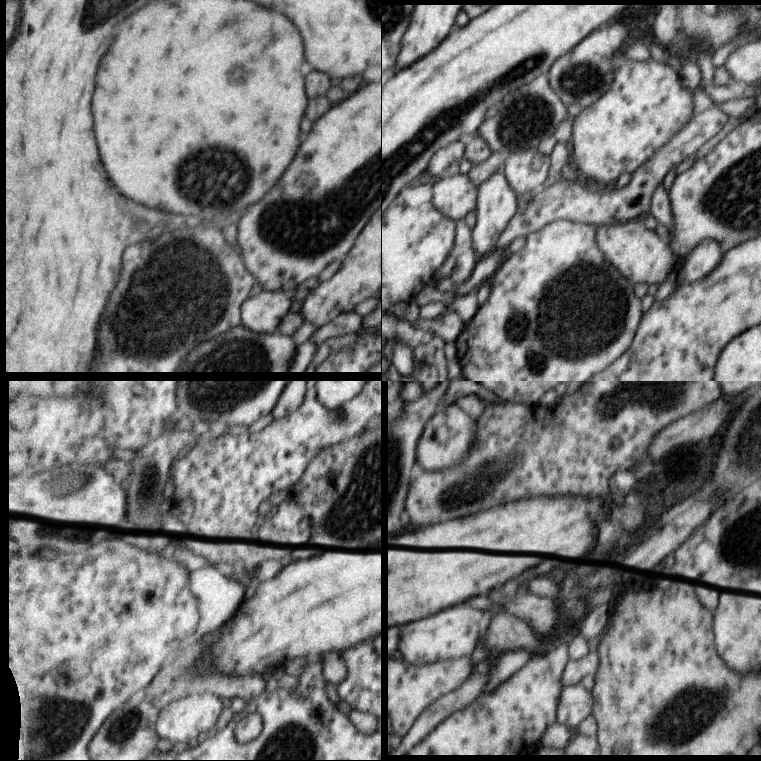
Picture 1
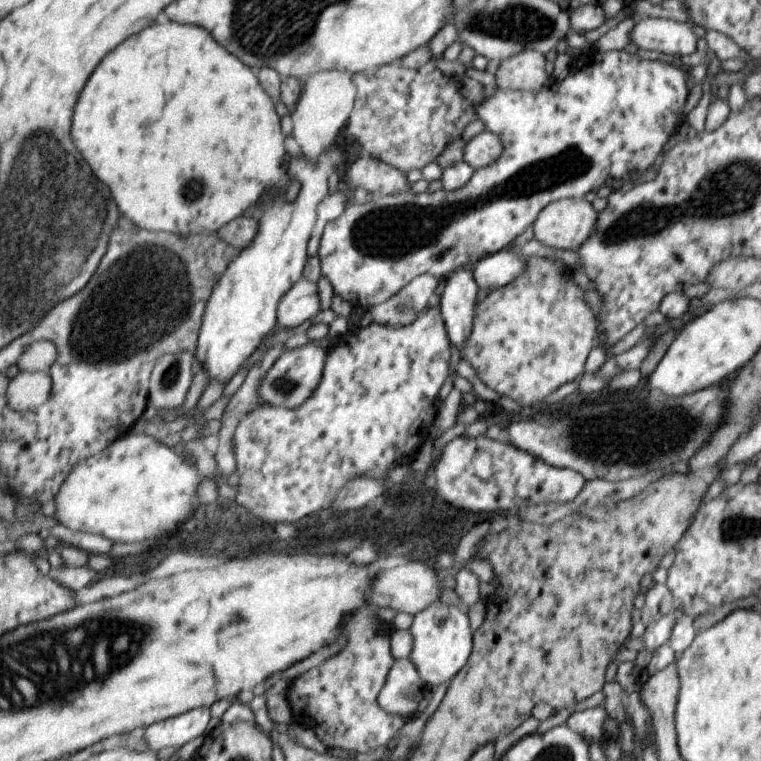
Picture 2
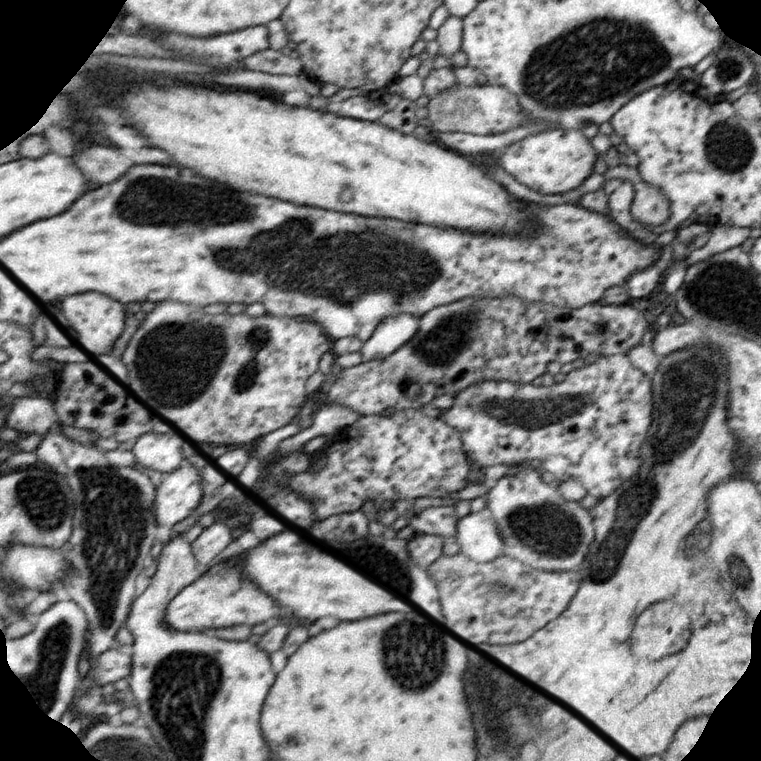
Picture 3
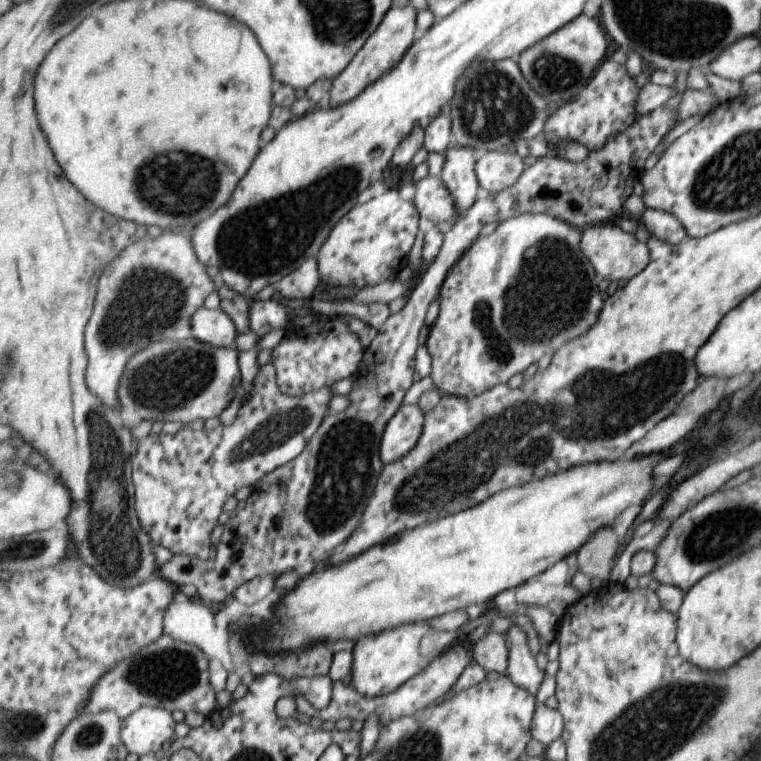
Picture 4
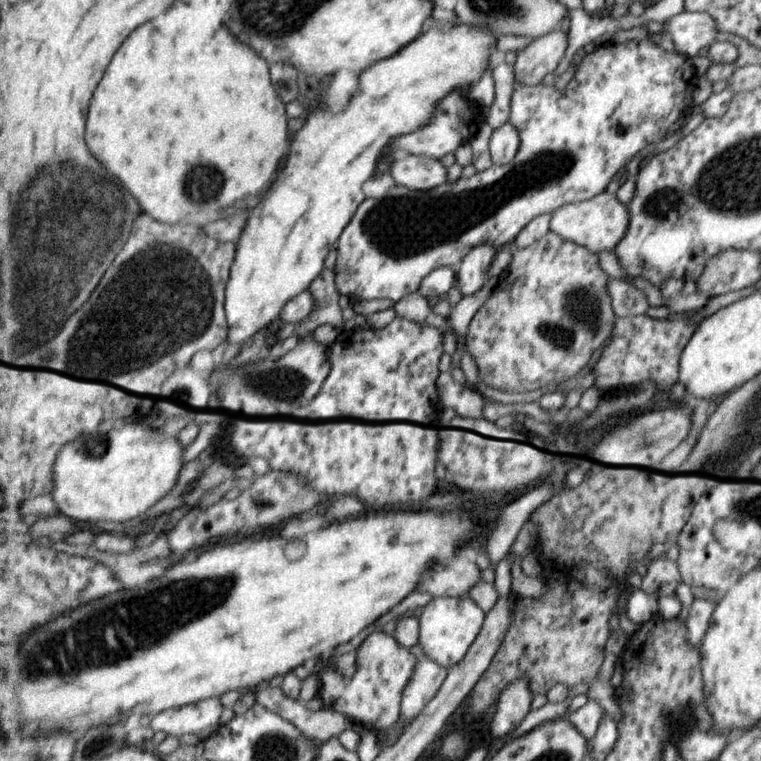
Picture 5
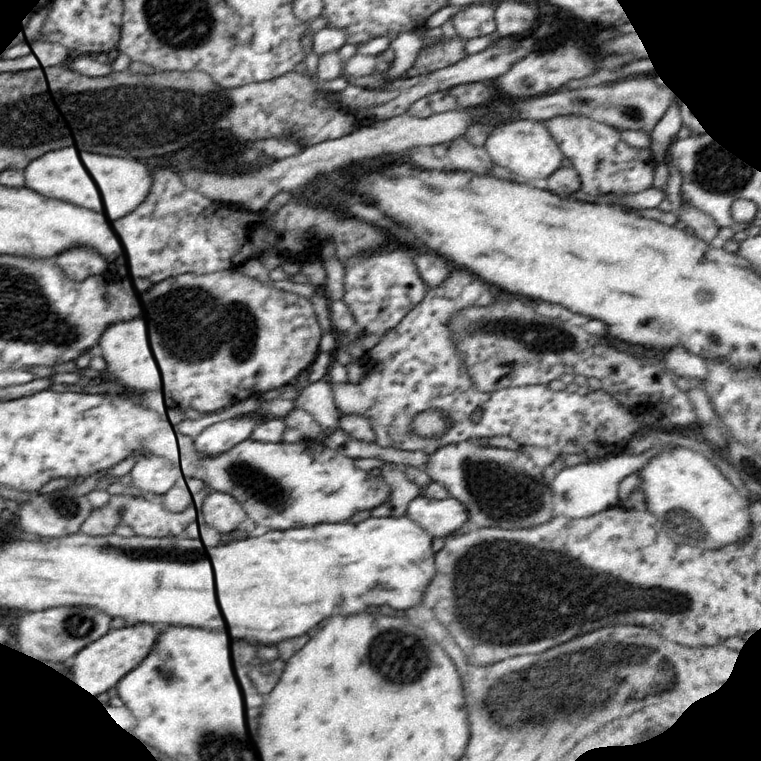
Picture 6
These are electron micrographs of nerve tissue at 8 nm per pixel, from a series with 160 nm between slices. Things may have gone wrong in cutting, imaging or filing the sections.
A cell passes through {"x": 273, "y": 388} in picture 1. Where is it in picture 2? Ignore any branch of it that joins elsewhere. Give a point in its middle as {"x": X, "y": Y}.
{"x": 293, "y": 381}

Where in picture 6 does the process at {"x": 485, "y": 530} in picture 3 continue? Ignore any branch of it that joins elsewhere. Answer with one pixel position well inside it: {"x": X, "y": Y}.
{"x": 438, "y": 518}

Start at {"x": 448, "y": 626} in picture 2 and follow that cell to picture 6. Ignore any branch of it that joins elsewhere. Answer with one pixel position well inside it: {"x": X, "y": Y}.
{"x": 524, "y": 147}

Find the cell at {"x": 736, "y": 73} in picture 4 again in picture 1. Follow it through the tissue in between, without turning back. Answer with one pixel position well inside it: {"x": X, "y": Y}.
{"x": 751, "y": 62}

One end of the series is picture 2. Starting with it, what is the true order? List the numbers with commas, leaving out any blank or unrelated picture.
2, 5, 6, 1, 4, 3

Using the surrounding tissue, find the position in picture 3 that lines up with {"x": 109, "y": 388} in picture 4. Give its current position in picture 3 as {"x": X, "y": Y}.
{"x": 581, "y": 546}

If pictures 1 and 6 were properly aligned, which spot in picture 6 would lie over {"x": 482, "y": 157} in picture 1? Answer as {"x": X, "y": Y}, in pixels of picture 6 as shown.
{"x": 183, "y": 507}

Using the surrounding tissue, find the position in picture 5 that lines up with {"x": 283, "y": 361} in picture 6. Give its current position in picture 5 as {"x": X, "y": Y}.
{"x": 480, "y": 334}

